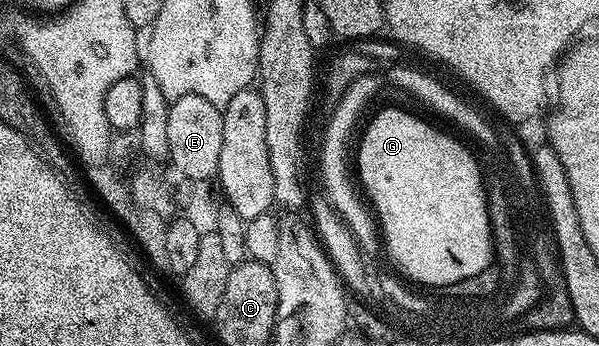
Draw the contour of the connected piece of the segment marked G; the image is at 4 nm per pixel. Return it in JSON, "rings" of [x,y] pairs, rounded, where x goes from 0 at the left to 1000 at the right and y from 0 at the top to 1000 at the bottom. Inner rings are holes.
{"rings":[[[643,309],[611,361],[603,390],[603,428],[593,436],[593,494],[603,503],[621,607],[626,621],[629,607],[636,630],[636,668],[643,676],[643,714],[651,743],[691,821],[753,827],[818,769],[826,705],[818,671],[803,486],[800,462],[766,405],[741,390],[733,370],[683,321]]]}

